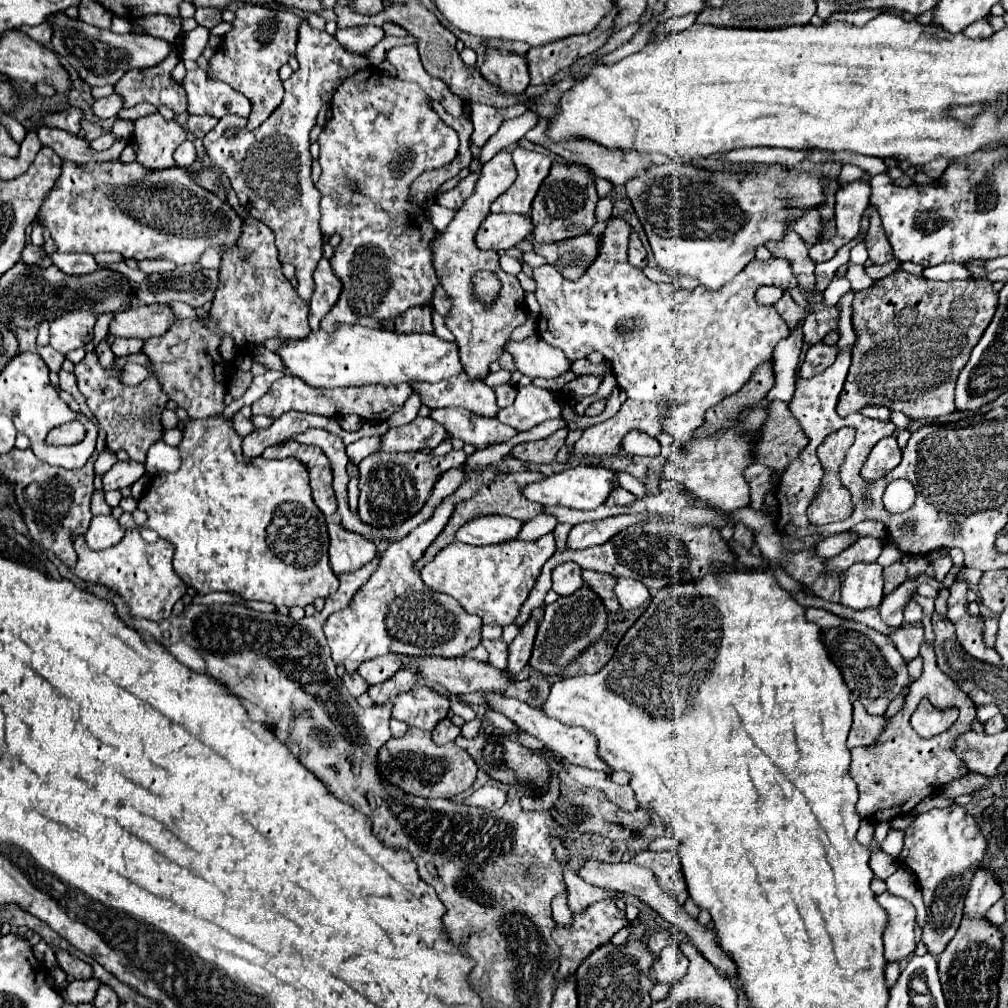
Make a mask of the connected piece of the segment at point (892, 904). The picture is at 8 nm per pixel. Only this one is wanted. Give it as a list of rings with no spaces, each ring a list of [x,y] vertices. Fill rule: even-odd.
[[[883,892],[877,902],[887,912],[887,926],[883,932],[885,960],[899,962],[915,952],[915,908],[897,896]]]

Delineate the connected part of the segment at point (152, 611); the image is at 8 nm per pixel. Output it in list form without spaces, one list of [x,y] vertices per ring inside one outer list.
[[[127,530],[125,538],[109,548],[109,550],[89,550],[83,536],[75,538],[75,552],[77,564],[73,568],[75,576],[91,582],[103,582],[111,590],[115,590],[131,608],[131,616],[135,618],[149,618],[149,620],[163,620],[171,616],[173,604],[185,596],[185,582],[175,574],[171,566],[173,558],[173,544],[159,538],[157,542],[145,542],[139,530]]]

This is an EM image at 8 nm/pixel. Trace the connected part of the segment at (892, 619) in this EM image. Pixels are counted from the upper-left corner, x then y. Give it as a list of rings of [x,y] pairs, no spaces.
[[[921,574],[919,578],[907,580],[905,584],[901,584],[893,594],[885,596],[883,602],[881,602],[881,606],[879,606],[881,620],[883,620],[887,626],[891,626],[891,628],[901,626],[901,624],[903,624],[903,610],[905,610],[905,604],[911,600],[913,590],[917,590],[917,586],[921,586],[921,584],[925,584],[925,582],[933,584],[935,580],[929,578],[927,574]]]

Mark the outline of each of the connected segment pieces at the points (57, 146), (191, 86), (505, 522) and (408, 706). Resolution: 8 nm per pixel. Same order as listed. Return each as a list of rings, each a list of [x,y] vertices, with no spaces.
[[[42,127],[37,131],[37,134],[43,146],[50,147],[63,159],[83,165],[89,162],[117,160],[127,145],[127,140],[121,138],[108,150],[95,152],[89,148],[87,139],[69,134],[65,130]]]
[[[201,68],[189,72],[181,86],[187,94],[187,112],[189,114],[209,114],[215,118],[223,118],[225,114],[249,116],[251,102],[245,100],[243,94],[229,88],[225,82],[215,82],[205,76]]]
[[[503,514],[477,516],[459,528],[455,538],[463,544],[473,544],[473,546],[499,544],[505,540],[515,540],[521,526],[523,526],[521,520]]]
[[[415,686],[393,702],[393,718],[431,732],[449,712],[449,698],[431,686]]]

